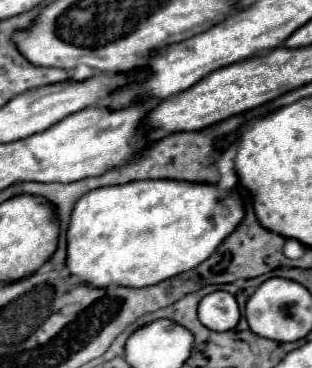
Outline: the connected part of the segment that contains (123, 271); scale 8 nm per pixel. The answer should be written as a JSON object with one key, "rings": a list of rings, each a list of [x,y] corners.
{"rings":[[[130,181],[128,185],[112,185],[112,187],[100,187],[94,191],[88,191],[86,195],[82,195],[72,209],[70,215],[70,223],[66,229],[66,269],[70,271],[70,275],[78,277],[82,283],[92,285],[92,287],[108,287],[108,285],[122,285],[122,287],[148,287],[148,285],[156,285],[160,281],[166,281],[170,277],[176,277],[188,269],[194,269],[196,265],[200,265],[202,261],[206,261],[216,247],[220,245],[222,239],[226,239],[236,225],[240,225],[240,221],[244,219],[244,207],[242,207],[242,199],[236,195],[232,195],[230,191],[222,191],[214,185],[180,185],[180,181]]]}

